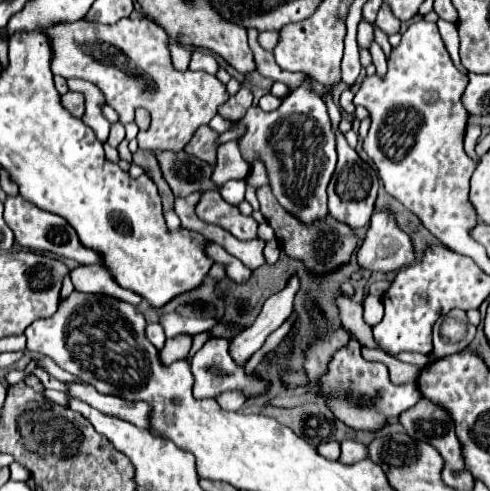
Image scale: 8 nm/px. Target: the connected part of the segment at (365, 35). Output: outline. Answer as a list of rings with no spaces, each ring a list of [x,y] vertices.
[[[362,19],[358,25],[358,47],[368,49],[372,45],[372,41],[374,41],[374,25]]]

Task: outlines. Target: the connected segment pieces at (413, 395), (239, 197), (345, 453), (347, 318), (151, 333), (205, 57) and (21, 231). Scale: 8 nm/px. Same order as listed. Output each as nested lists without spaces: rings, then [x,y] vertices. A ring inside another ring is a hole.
[[[352,339],[346,347],[336,351],[328,365],[328,375],[320,391],[326,393],[326,403],[346,425],[354,429],[378,429],[388,419],[398,417],[402,411],[414,407],[422,395],[414,383],[392,385],[388,379],[388,367],[384,363],[370,363],[360,355],[360,345]]]
[[[238,179],[238,181],[228,181],[228,185],[224,185],[220,193],[230,205],[238,205],[240,201],[244,201],[244,191],[246,191],[246,183],[244,179]]]
[[[346,439],[346,441],[340,443],[340,459],[338,461],[344,463],[344,465],[358,463],[366,455],[368,455],[366,453],[366,445],[362,445],[362,443],[356,443],[356,441],[350,441],[350,439]]]
[[[338,293],[336,295],[336,305],[340,309],[340,319],[342,319],[342,325],[366,347],[376,347],[374,339],[372,339],[372,329],[370,325],[364,323],[362,319],[362,305],[352,301],[350,297],[346,297],[344,293]]]
[[[150,323],[146,327],[146,335],[148,335],[148,339],[152,341],[152,345],[156,349],[162,349],[164,347],[164,327],[160,323]]]
[[[192,51],[192,61],[190,61],[190,69],[192,71],[204,71],[210,75],[218,73],[218,63],[212,55],[202,53],[202,51]]]
[[[20,195],[8,197],[4,201],[4,219],[6,219],[8,227],[14,231],[16,243],[20,243],[22,247],[36,249],[36,251],[48,251],[48,253],[54,253],[54,255],[62,255],[62,257],[74,259],[74,261],[78,261],[82,265],[88,265],[88,263],[100,263],[102,265],[102,255],[98,251],[94,251],[94,249],[84,247],[80,243],[76,231],[68,225],[66,219],[62,219],[60,215],[54,215],[54,213],[38,209],[36,205],[28,203]]]

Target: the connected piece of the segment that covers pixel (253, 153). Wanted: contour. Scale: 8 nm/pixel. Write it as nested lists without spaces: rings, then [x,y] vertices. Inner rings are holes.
[[[304,83],[270,113],[262,111],[258,105],[252,105],[240,121],[228,121],[220,115],[210,121],[210,127],[216,133],[224,133],[236,125],[246,127],[246,133],[238,137],[240,153],[248,163],[264,163],[272,193],[278,203],[288,213],[296,215],[296,219],[300,219],[304,225],[324,219],[328,215],[326,187],[336,167],[336,139],[330,127],[326,103]]]

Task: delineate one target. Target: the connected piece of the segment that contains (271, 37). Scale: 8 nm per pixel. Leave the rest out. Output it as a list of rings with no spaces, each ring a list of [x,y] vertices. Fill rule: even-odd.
[[[262,31],[258,35],[258,43],[266,49],[266,51],[272,51],[276,47],[276,41],[278,41],[278,33],[276,31]]]

